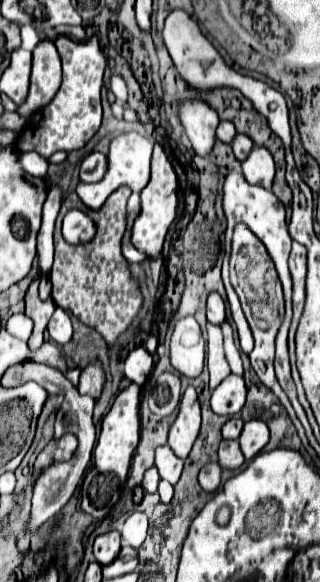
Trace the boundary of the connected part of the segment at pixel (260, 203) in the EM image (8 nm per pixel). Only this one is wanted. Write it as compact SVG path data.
M236 168L230 170L224 178L224 188L222 188L222 208L224 208L224 216L232 218L232 226L236 226L238 222L244 222L266 246L266 250L272 254L272 260L278 268L278 278L282 282L284 288L284 298L286 298L286 306L292 306L290 302L290 288L292 288L292 280L290 280L290 270L288 270L288 254L290 254L290 244L292 238L288 234L288 224L286 224L286 212L282 202L270 192L264 190L260 186L252 186L246 182L244 174Z

